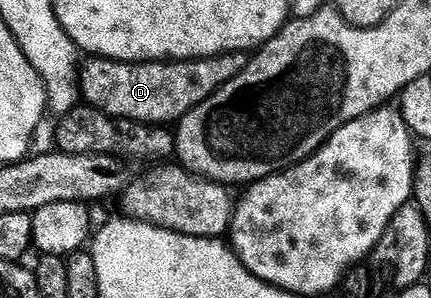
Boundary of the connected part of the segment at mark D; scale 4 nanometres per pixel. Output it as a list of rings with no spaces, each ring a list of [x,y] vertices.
[[[243,53],[220,54],[217,58],[197,58],[191,62],[113,62],[111,58],[93,57],[78,70],[78,94],[87,105],[125,122],[176,124],[193,108],[202,104],[218,88],[234,80],[246,65]]]

